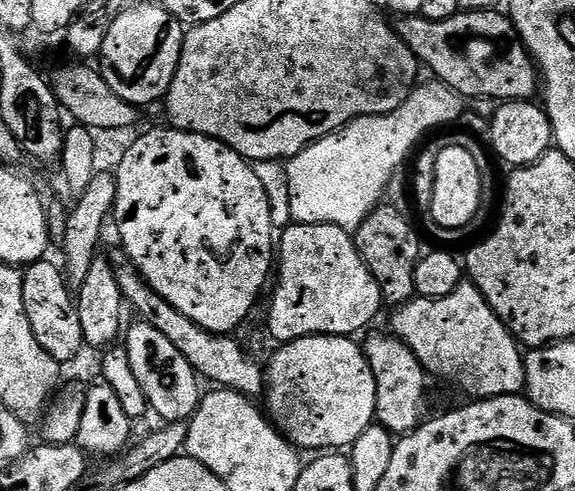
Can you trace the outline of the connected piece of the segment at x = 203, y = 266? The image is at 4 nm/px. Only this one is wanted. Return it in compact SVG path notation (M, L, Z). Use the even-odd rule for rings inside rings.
M163 126L156 128L153 132L140 134L137 141L130 146L122 159L120 168L116 169L116 206L114 209L114 224L120 231L122 250L134 262L134 266L140 271L140 275L150 287L162 294L174 310L186 314L198 326L202 326L211 332L221 334L235 333L235 328L245 323L253 315L252 307L256 304L256 299L262 296L264 284L274 268L274 229L271 224L270 202L267 200L266 190L263 189L253 165L244 157L240 156L232 148L227 148L220 140L215 140L209 136L199 136L197 132L182 132L178 128Z

